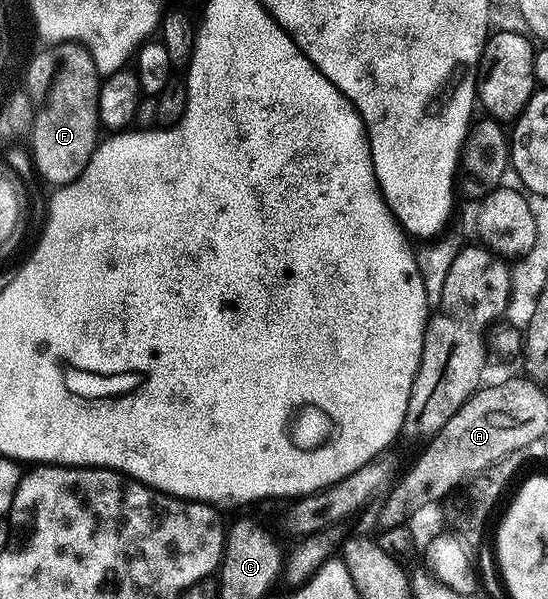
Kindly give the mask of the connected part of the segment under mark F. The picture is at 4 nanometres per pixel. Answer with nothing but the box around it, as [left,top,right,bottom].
[30,43,102,187]

